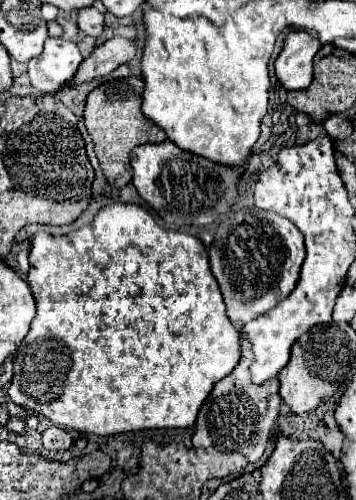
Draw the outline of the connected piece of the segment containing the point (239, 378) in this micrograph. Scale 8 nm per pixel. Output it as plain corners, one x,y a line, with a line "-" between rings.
242,344
242,356
236,368
230,376
222,378
214,384
210,396
202,404
196,420
196,430
192,436
192,444
196,448
208,448
214,446
222,452
240,452
250,462
256,462
266,448
270,428
274,426
278,412
280,412
280,394
278,394
278,380
270,378
270,382
264,382
262,386
254,386
250,382
248,366
252,362
250,344

